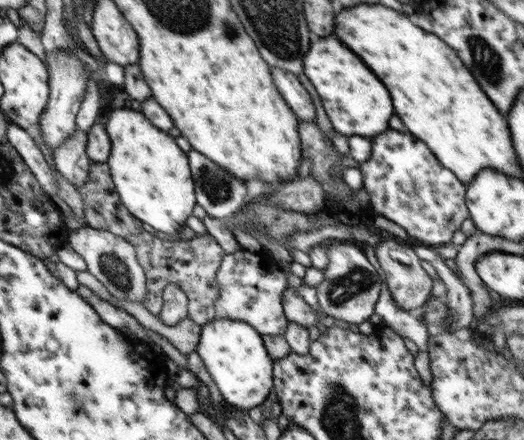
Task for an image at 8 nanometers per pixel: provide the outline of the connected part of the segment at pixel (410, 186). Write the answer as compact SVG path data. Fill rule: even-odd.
M386 130L370 138L372 152L366 162L355 163L363 176L363 186L367 190L372 209L401 226L412 240L424 245L436 247L451 242L453 234L460 230L462 222L469 218L470 213L465 200L466 186L457 176L432 154L427 144L418 140L412 133Z

